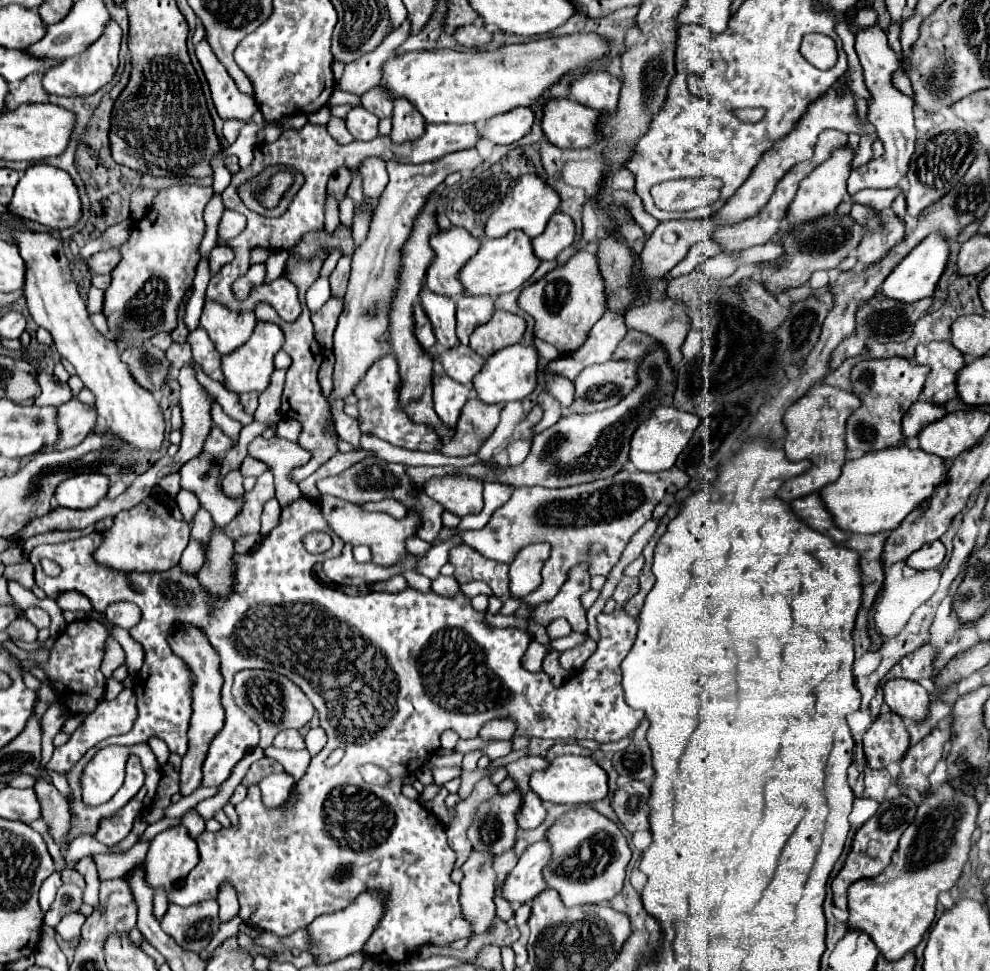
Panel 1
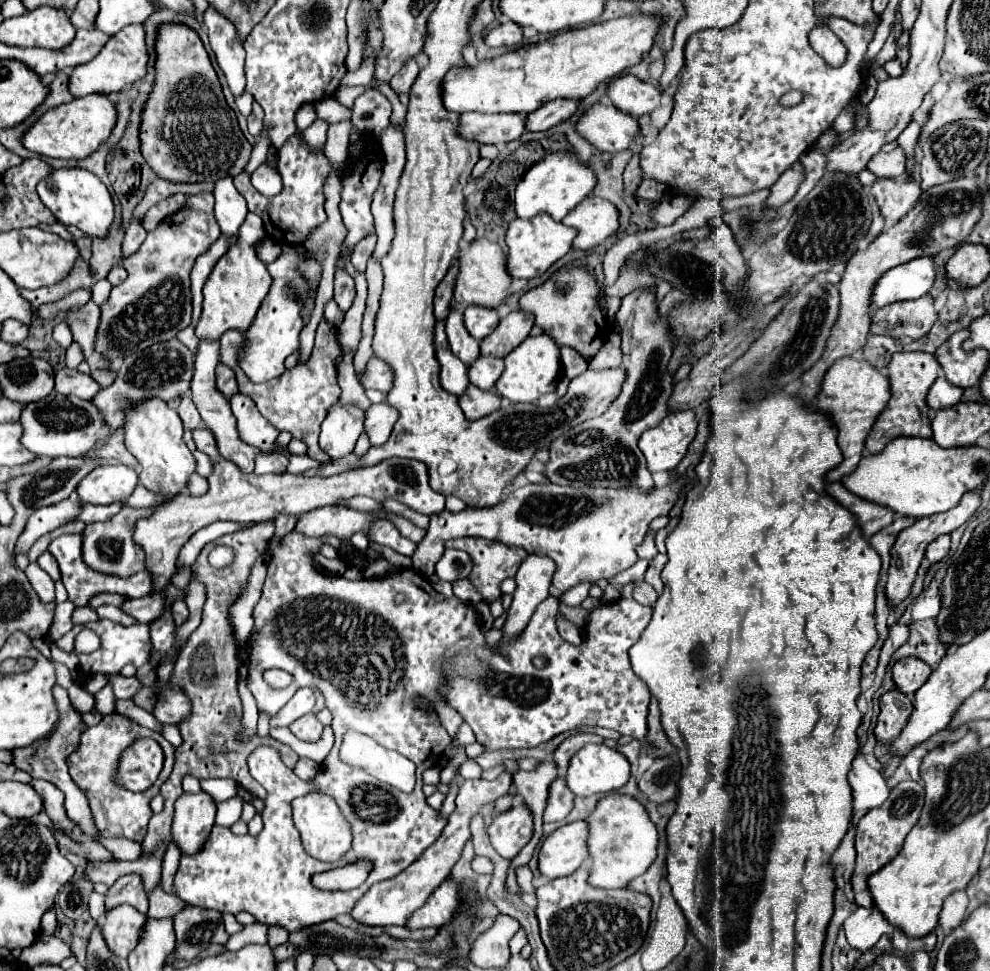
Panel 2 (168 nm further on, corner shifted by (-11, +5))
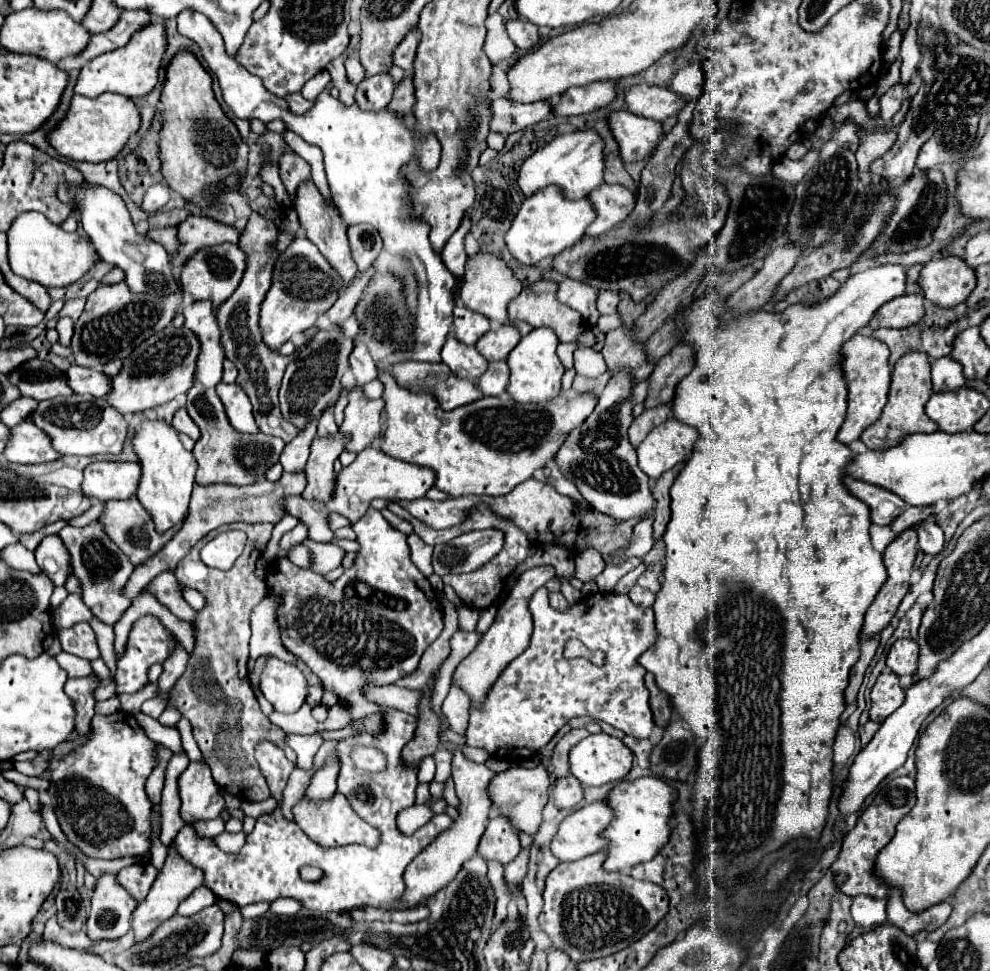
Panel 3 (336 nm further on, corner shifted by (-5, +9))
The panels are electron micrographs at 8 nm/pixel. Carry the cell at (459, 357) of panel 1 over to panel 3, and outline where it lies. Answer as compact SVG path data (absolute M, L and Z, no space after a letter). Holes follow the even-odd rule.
M490 361L486 373L478 379L478 387L484 395L500 395L508 385L508 365L506 361Z

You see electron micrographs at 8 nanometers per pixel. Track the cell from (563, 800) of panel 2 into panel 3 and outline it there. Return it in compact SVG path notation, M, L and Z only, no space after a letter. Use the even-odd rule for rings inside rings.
M574 775L556 779L552 789L552 803L558 809L572 809L582 801L582 785Z

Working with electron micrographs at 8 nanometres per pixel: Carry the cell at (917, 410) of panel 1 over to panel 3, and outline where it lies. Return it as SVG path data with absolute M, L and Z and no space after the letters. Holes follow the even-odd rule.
M940 357L932 361L932 387L934 393L946 393L948 389L960 389L966 383L962 375L962 365L950 357Z

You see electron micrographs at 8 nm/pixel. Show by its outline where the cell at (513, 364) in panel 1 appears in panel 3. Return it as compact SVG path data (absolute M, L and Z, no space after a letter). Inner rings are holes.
M548 327L532 329L526 337L520 339L520 343L512 349L506 363L510 367L510 381L508 381L508 393L518 403L540 403L558 397L560 393L560 379L564 375L564 367L556 355L558 337Z

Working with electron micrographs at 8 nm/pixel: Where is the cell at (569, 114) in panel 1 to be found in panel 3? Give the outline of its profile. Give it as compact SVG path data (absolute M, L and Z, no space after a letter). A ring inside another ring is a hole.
M612 111L608 115L608 125L618 141L618 149L624 161L640 161L644 159L652 147L656 145L662 127L658 121L638 117L630 111Z

